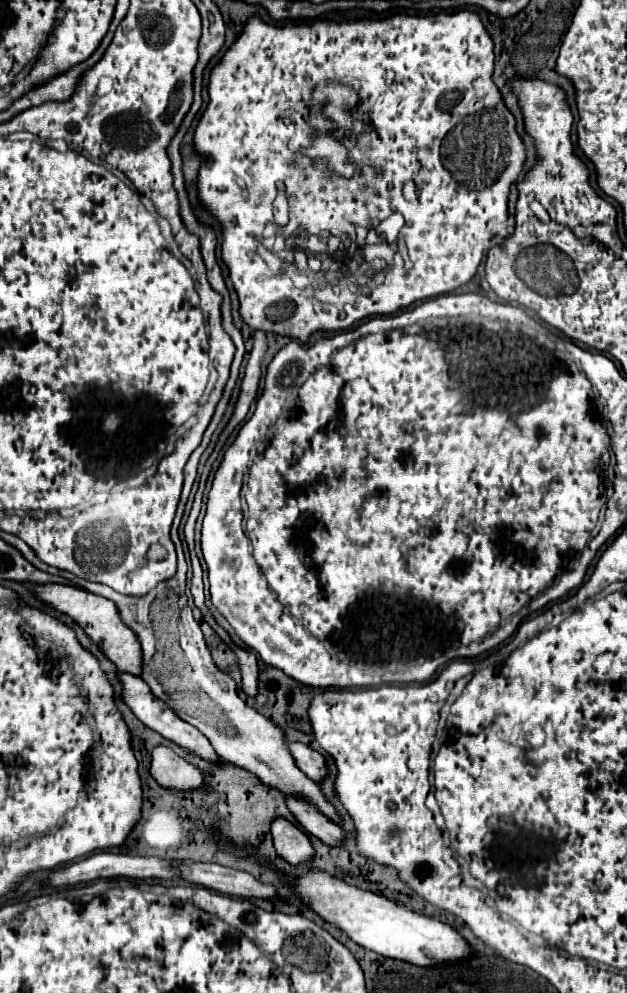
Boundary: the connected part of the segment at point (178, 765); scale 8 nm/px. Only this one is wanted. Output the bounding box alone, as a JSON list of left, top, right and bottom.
[151,746,203,790]

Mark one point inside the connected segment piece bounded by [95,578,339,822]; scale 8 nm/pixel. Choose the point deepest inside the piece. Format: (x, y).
(177, 666)

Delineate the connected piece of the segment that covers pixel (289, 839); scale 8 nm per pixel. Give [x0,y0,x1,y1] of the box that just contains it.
[271,818,313,864]

